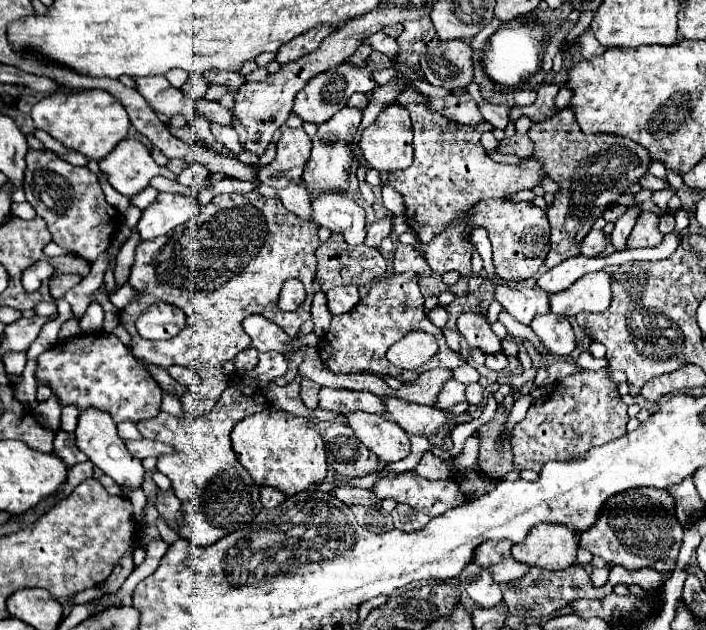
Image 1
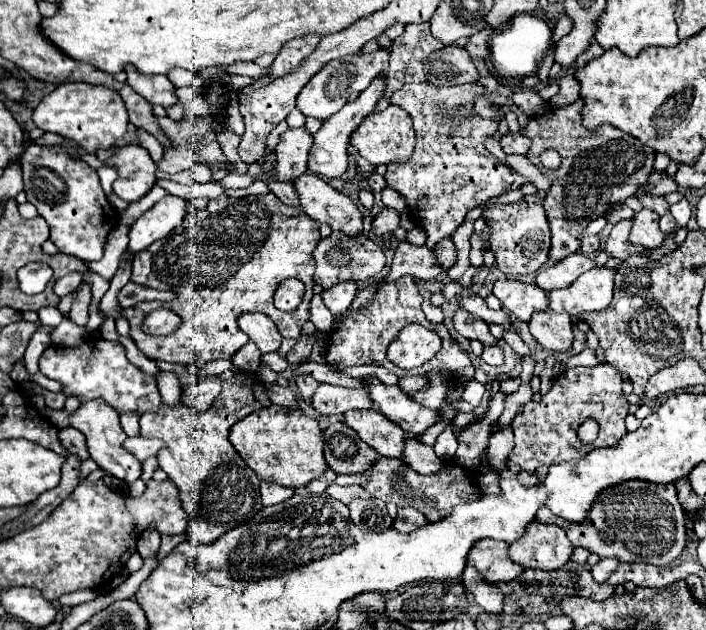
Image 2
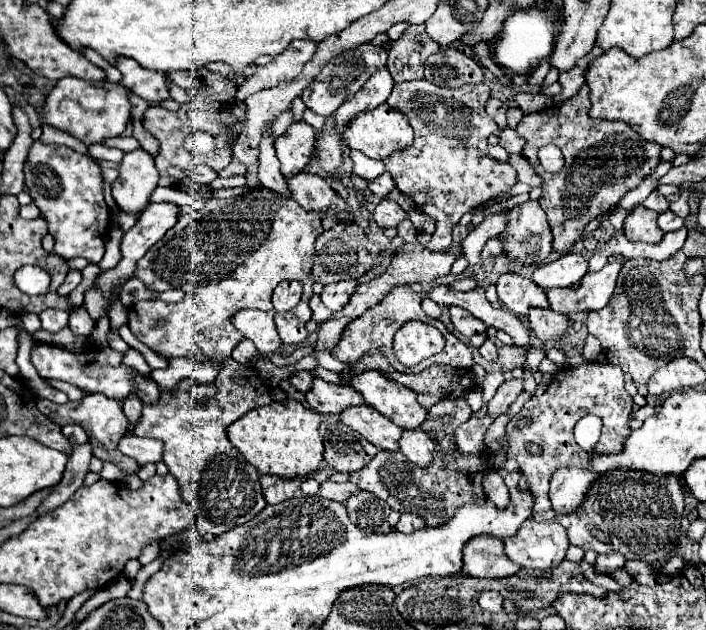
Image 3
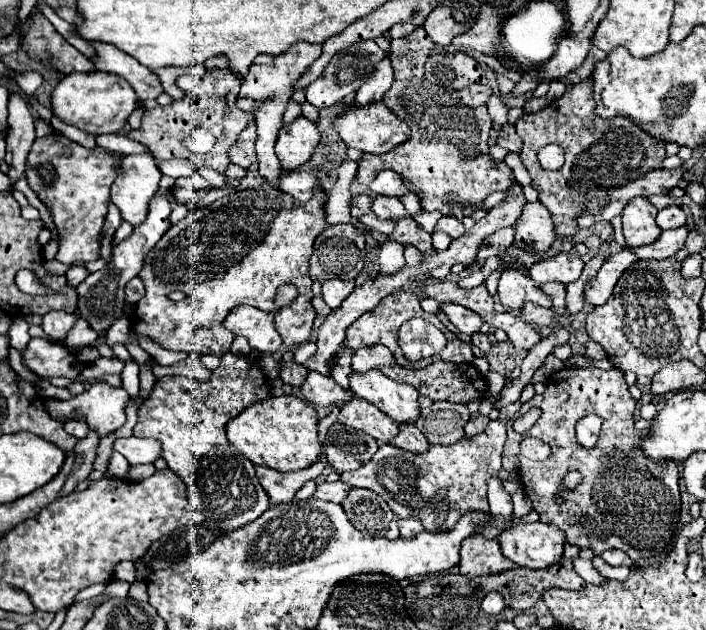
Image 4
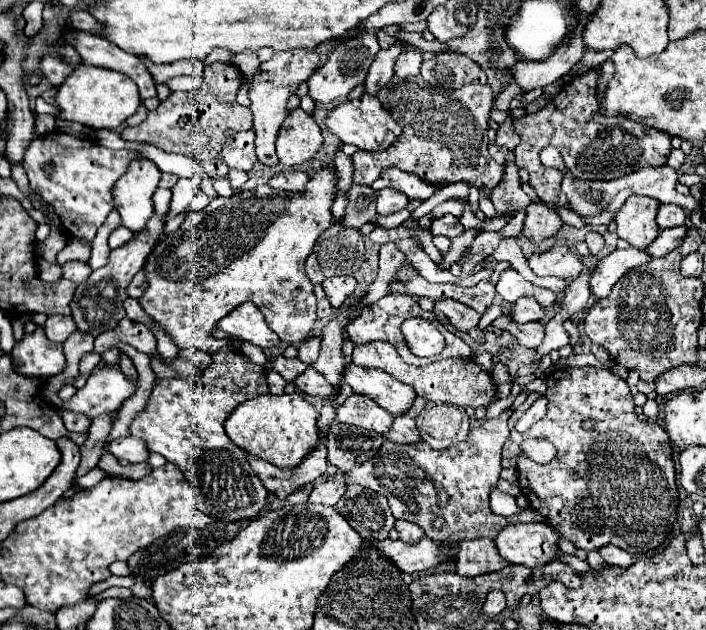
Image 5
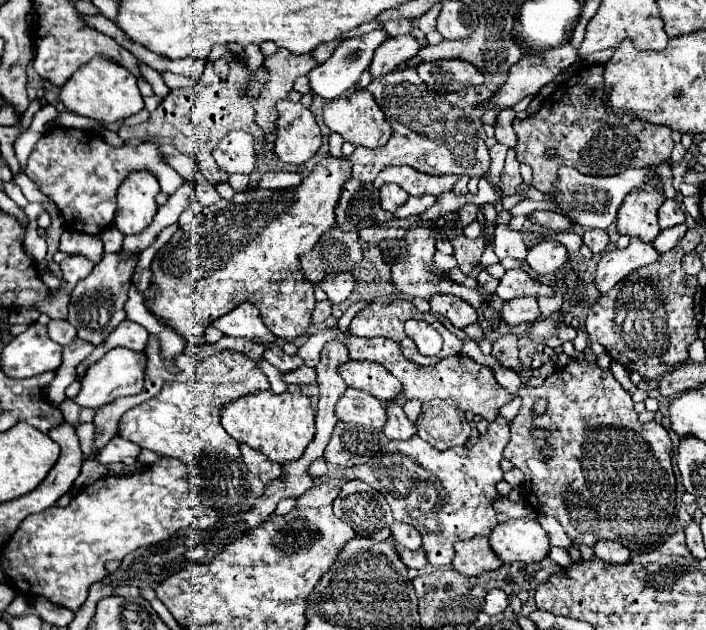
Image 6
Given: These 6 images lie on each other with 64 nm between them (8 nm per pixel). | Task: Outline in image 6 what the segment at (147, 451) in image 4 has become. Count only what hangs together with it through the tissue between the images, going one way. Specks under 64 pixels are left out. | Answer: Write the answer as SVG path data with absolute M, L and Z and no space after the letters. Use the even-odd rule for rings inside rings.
M116 438L116 440L112 440L110 444L106 444L100 452L98 452L98 456L96 456L96 460L100 462L100 464L112 464L112 462L122 462L124 458L128 458L128 456L132 456L132 458L136 458L140 454L140 446L134 446L134 442L126 442L124 438Z

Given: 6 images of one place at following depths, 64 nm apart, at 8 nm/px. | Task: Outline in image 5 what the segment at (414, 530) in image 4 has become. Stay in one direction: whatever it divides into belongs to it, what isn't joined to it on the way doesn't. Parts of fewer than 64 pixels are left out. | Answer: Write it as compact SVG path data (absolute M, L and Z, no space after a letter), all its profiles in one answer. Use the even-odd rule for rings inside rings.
M398 520L396 522L396 530L398 530L398 534L400 534L400 540L402 542L408 542L408 544L416 544L424 534L422 534L422 530L418 528L418 526L414 526L412 522L402 522L402 520Z

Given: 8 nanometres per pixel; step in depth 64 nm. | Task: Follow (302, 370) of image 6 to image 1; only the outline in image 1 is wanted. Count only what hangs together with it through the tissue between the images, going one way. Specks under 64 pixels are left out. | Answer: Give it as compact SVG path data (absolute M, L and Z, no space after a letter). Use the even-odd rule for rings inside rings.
M322 387L319 391L318 408L328 410L328 412L338 412L338 414L348 414L348 412L374 412L374 414L384 414L382 398L370 392L352 392L347 389L335 389Z

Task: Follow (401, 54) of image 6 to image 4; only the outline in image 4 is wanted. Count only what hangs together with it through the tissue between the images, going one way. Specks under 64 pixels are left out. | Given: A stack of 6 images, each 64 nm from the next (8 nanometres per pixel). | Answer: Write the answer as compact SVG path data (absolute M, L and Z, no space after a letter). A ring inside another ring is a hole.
M386 56L382 62L378 62L374 66L372 74L360 86L360 90L356 92L354 104L378 102L382 98L382 94L390 88L390 84L392 84L392 66L390 66L390 56Z

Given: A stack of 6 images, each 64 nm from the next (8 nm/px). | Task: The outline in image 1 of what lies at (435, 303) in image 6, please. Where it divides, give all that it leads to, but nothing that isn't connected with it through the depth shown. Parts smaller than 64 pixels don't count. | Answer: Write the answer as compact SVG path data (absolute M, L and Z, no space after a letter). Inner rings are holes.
M464 312L456 320L456 328L466 338L466 342L470 346L478 346L484 354L496 354L496 352L502 350L500 340L490 330L490 324L486 322L484 316L478 316L478 314L472 314L472 312Z

